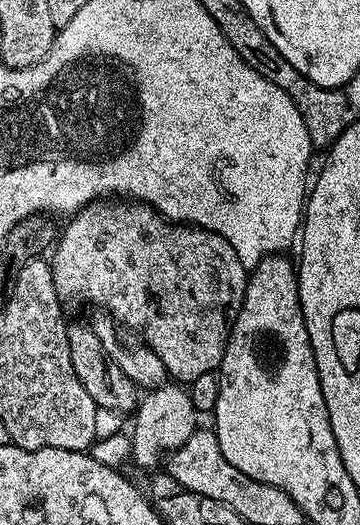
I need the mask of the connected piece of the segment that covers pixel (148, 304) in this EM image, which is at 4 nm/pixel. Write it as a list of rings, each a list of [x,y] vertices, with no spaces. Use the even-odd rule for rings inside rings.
[[[96,201],[76,211],[66,223],[67,228],[60,230],[49,255],[60,300],[84,299],[96,303],[119,326],[135,332],[147,343],[161,357],[168,376],[180,384],[190,385],[201,373],[218,372],[231,324],[245,297],[249,274],[225,237],[204,227],[173,223],[151,204],[138,201]]]

